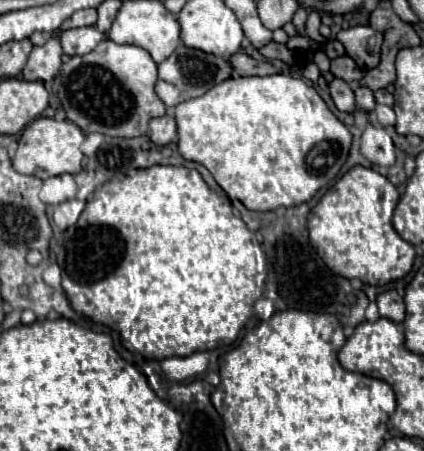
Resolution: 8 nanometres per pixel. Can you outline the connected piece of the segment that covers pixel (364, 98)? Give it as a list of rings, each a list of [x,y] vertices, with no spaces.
[[[356,86],[354,88],[354,96],[356,96],[356,104],[362,110],[374,110],[376,102],[374,102],[374,92],[366,86]]]

